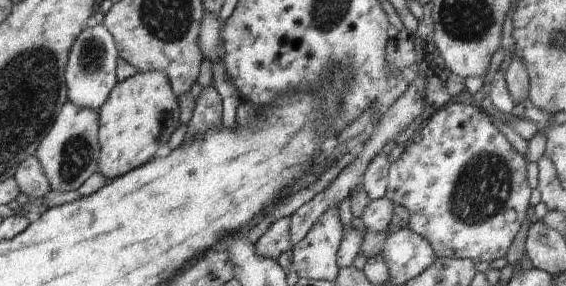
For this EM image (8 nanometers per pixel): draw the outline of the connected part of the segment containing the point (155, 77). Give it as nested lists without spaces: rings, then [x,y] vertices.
[[[138,72],[128,80],[117,82],[97,113],[97,173],[114,180],[145,165],[170,140],[172,133],[179,127],[180,106],[178,97],[163,72]]]

